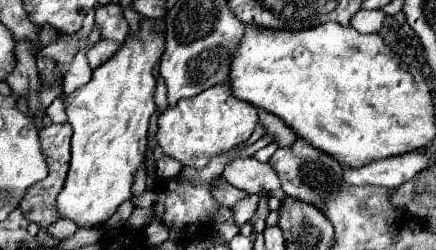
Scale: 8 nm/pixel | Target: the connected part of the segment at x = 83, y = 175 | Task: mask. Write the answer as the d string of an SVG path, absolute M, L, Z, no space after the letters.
M142 19L138 37L128 35L120 51L92 73L88 85L66 95L64 109L68 115L68 123L74 129L72 161L70 161L70 171L64 189L56 199L56 207L58 207L58 215L62 219L74 221L76 227L102 225L116 213L122 201L132 199L130 187L134 183L134 175L148 159L148 123L150 123L150 115L156 111L156 103L154 103L156 79L152 75L152 69L160 61L162 51L164 51L164 35L156 35L152 31L152 19Z

